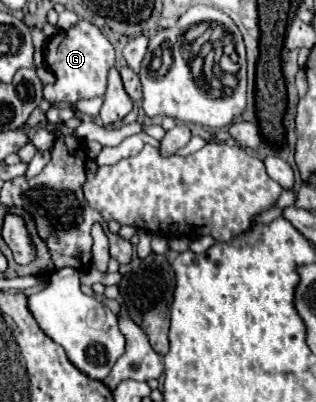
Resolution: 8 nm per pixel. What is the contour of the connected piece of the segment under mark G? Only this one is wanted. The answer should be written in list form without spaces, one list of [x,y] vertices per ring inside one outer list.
[[[80,21],[70,31],[64,31],[50,39],[48,53],[46,53],[46,65],[56,75],[56,85],[44,87],[46,101],[56,103],[72,103],[76,99],[90,99],[90,97],[102,97],[106,93],[106,79],[108,71],[116,65],[114,59],[114,47],[110,41],[102,35],[102,31],[92,25],[90,21]]]

